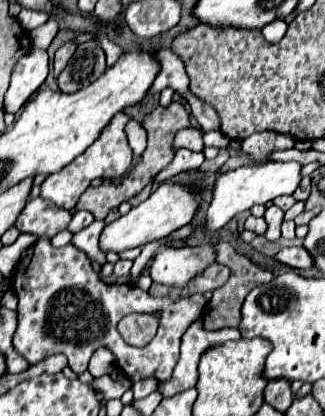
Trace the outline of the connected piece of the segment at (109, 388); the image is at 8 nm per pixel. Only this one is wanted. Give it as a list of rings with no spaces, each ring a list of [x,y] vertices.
[[[102,376],[102,378],[96,378],[94,380],[94,390],[100,390],[104,394],[104,400],[110,400],[110,398],[122,398],[122,394],[126,392],[124,384],[112,380],[110,376]]]

